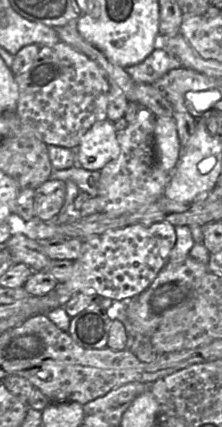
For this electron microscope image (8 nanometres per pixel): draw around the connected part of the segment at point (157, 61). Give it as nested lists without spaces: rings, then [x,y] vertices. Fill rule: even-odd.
[[[157,47],[141,63],[124,68],[136,83],[153,84],[169,71],[182,66],[180,60]]]

